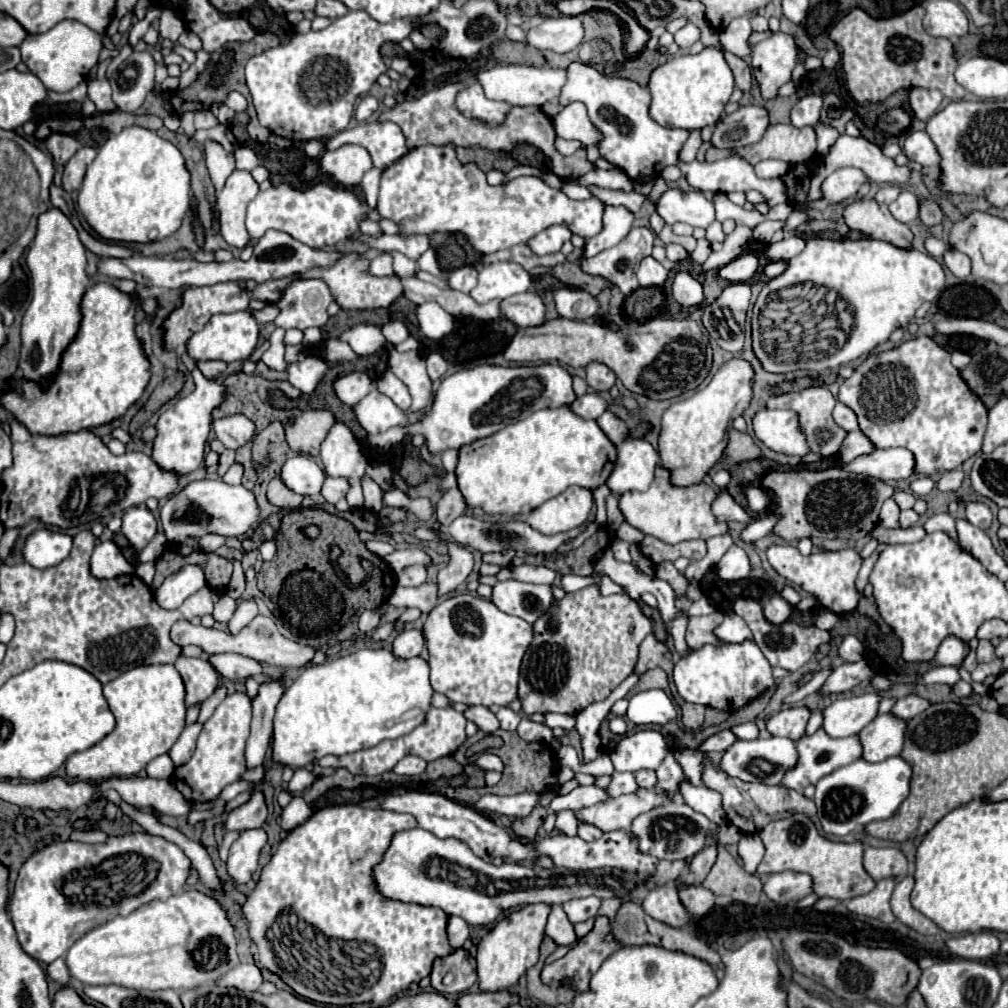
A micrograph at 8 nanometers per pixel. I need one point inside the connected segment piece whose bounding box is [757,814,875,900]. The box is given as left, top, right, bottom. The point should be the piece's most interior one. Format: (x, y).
(837, 867)

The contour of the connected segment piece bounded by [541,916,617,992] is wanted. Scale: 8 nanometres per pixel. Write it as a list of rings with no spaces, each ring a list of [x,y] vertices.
[[[605,916],[595,918],[595,928],[591,934],[587,934],[565,958],[545,966],[541,974],[543,982],[553,984],[553,980],[565,982],[565,978],[571,978],[577,992],[585,990],[593,970],[599,970],[601,962],[617,950],[617,942],[609,938],[609,926],[611,924]]]

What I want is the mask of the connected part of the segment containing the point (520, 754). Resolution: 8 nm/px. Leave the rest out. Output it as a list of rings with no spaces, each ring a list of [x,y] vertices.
[[[499,730],[499,736],[503,738],[503,746],[491,750],[493,754],[497,754],[503,764],[503,778],[497,786],[493,788],[479,788],[479,790],[465,790],[465,794],[453,794],[457,802],[463,804],[473,804],[479,796],[483,794],[501,794],[501,796],[509,796],[509,794],[521,794],[521,792],[551,792],[553,786],[557,784],[557,772],[555,772],[555,760],[553,754],[547,746],[539,744],[539,742],[525,742],[519,738],[517,732],[505,732]]]

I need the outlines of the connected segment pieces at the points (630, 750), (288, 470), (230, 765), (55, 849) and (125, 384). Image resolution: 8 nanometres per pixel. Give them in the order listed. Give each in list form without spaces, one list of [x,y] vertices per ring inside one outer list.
[[[641,730],[621,738],[611,762],[617,772],[635,772],[641,768],[657,770],[663,758],[669,754],[665,738],[655,730]]]
[[[299,454],[285,462],[281,470],[281,480],[285,482],[285,486],[289,486],[293,492],[301,496],[315,496],[321,492],[325,472],[319,468],[315,460]]]
[[[245,692],[227,694],[227,698],[217,706],[213,716],[203,724],[203,730],[197,738],[197,750],[193,752],[191,760],[183,766],[177,766],[169,782],[183,794],[185,800],[193,804],[213,802],[219,798],[221,790],[241,780],[245,768],[245,742],[249,736],[251,724],[251,700]]]
[[[147,832],[109,836],[103,844],[65,840],[51,844],[27,858],[15,882],[9,916],[21,948],[35,960],[49,964],[55,958],[65,956],[65,950],[69,950],[69,946],[73,946],[73,942],[77,942],[77,938],[81,938],[81,934],[87,934],[93,926],[99,926],[117,914],[131,914],[151,900],[165,900],[183,892],[189,874],[191,860],[185,856],[185,852],[177,844]]]
[[[109,282],[93,284],[81,302],[83,322],[79,334],[65,350],[53,386],[43,392],[33,382],[15,378],[21,382],[21,392],[7,392],[1,400],[31,434],[55,436],[99,428],[123,416],[141,398],[151,378],[151,362],[143,340],[135,336],[135,300],[139,300],[137,292],[121,292]]]

